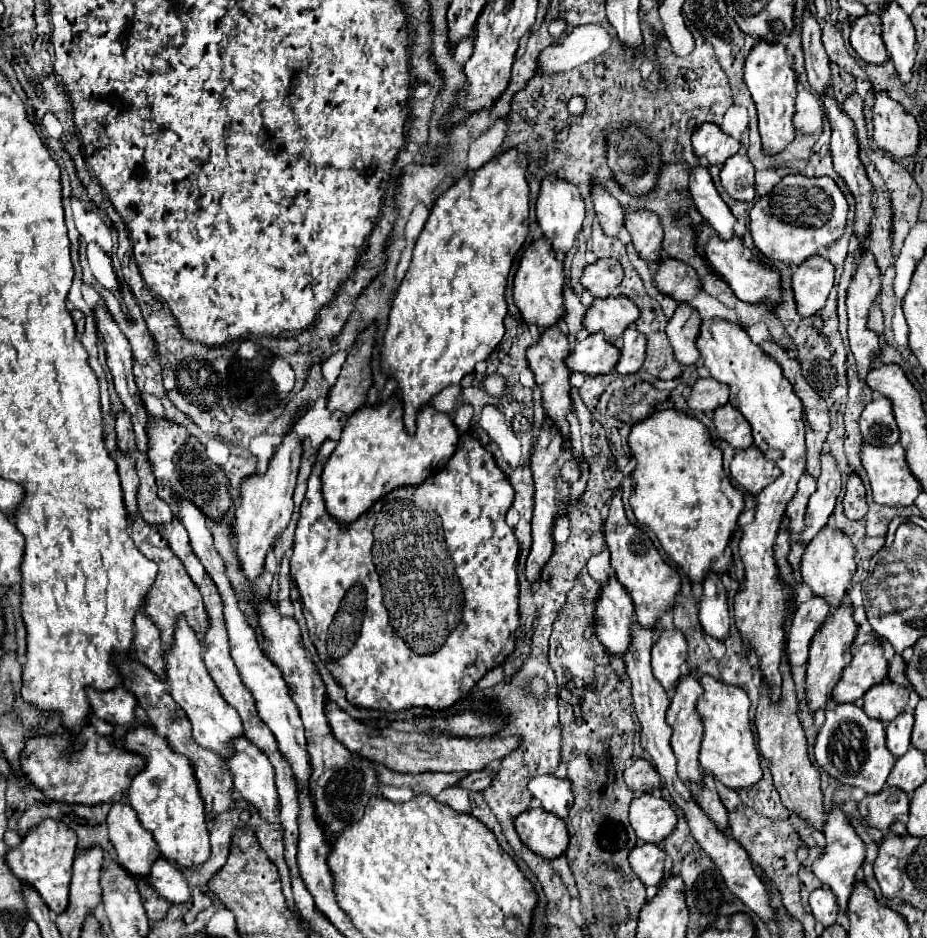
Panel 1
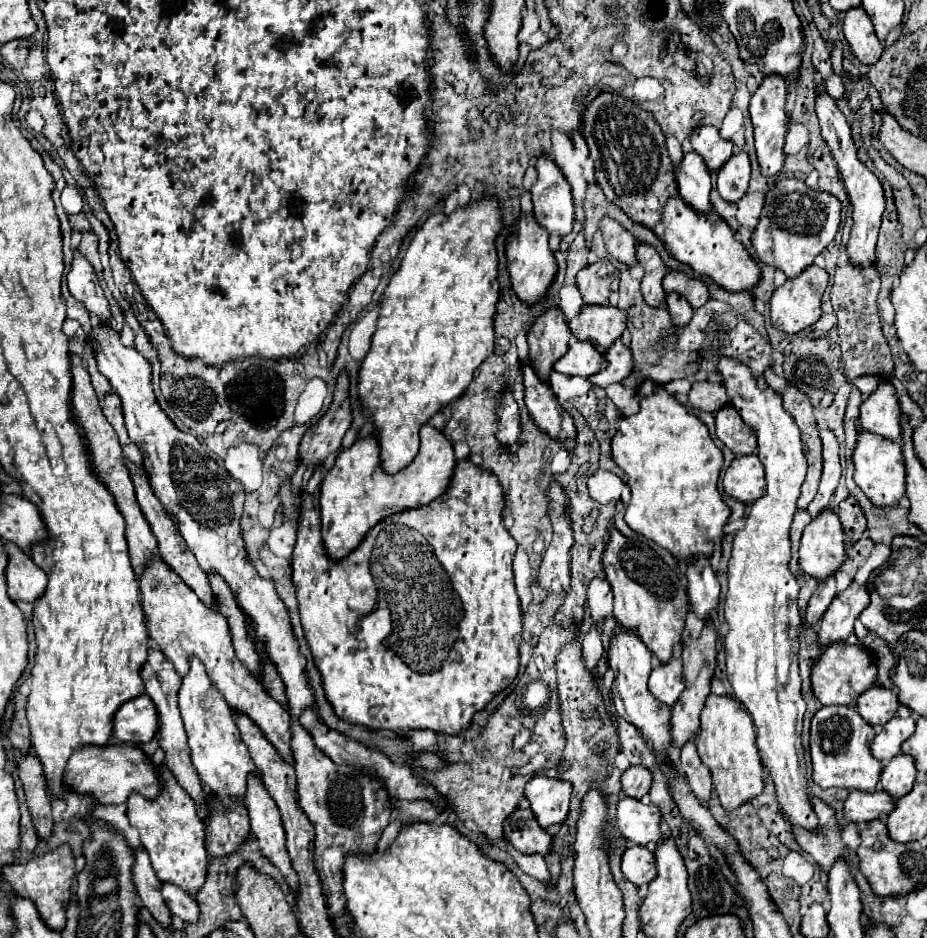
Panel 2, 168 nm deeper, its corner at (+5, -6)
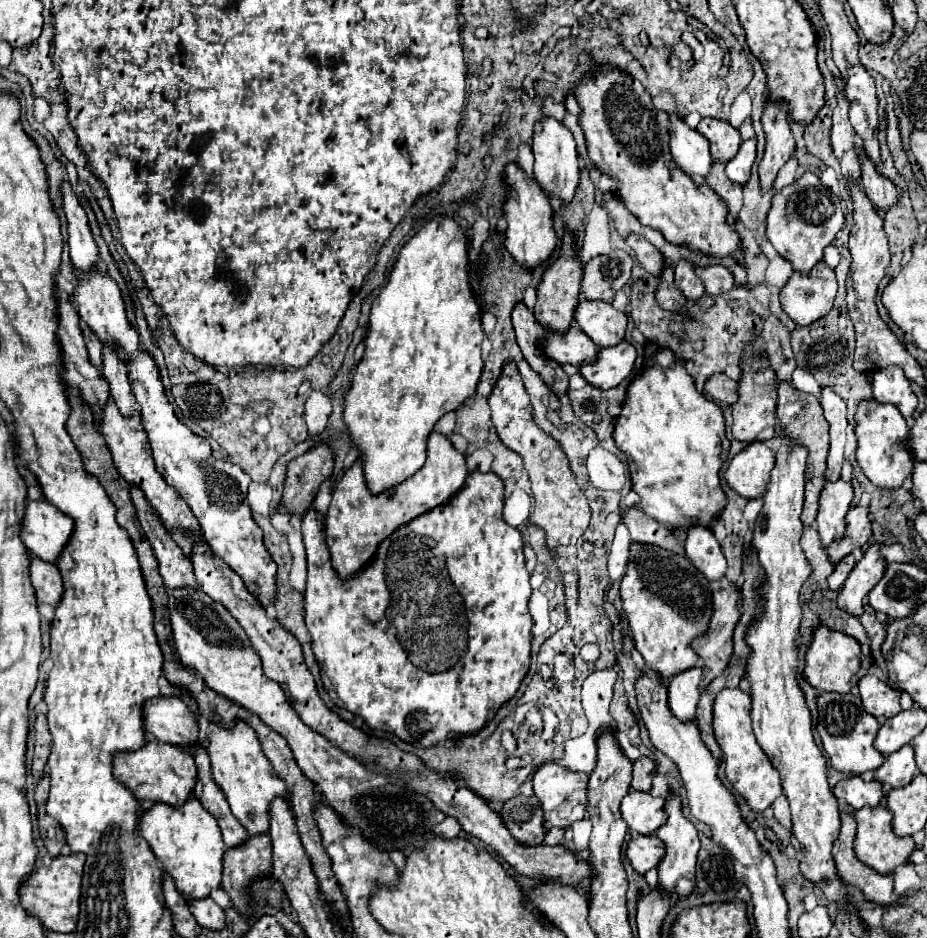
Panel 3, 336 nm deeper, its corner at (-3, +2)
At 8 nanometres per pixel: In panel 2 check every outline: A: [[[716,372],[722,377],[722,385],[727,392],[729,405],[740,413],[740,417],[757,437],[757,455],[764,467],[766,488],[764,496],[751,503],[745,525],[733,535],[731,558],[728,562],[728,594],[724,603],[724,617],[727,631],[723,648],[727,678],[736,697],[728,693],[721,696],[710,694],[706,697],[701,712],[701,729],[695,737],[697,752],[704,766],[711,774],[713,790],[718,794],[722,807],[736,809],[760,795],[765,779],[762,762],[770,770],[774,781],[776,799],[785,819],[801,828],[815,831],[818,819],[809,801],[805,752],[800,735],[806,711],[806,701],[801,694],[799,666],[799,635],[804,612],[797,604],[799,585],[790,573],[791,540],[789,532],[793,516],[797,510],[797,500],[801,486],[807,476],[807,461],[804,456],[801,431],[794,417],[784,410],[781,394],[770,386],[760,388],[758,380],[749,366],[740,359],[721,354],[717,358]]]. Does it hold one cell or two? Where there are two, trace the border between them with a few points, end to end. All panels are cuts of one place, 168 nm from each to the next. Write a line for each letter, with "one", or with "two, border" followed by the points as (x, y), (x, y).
A: two, border (736, 699), (742, 704), (751, 718), (755, 731), (755, 745), (762, 761)

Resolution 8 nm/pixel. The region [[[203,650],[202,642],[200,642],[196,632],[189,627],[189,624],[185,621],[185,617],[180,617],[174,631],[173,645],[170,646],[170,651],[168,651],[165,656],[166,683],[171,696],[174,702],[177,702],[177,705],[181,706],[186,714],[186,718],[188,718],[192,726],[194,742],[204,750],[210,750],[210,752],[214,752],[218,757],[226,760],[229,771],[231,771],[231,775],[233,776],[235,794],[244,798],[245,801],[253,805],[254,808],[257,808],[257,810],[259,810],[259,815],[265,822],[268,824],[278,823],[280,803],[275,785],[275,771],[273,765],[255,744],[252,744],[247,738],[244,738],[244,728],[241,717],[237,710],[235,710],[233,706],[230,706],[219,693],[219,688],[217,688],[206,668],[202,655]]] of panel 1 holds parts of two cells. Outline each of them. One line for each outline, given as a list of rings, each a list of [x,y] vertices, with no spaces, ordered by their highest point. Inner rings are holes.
[[[180,617],[174,631],[173,645],[166,653],[166,683],[174,702],[181,706],[192,726],[192,737],[198,746],[214,752],[228,760],[236,753],[236,738],[244,737],[244,728],[237,710],[230,706],[219,693],[213,678],[209,675],[203,659],[202,642],[189,627],[185,617]]]
[[[236,738],[234,743],[236,753],[226,760],[229,771],[233,776],[233,786],[235,794],[244,798],[254,808],[259,810],[259,815],[268,824],[278,823],[280,803],[275,785],[275,771],[267,756],[255,744],[249,742],[247,738]]]

